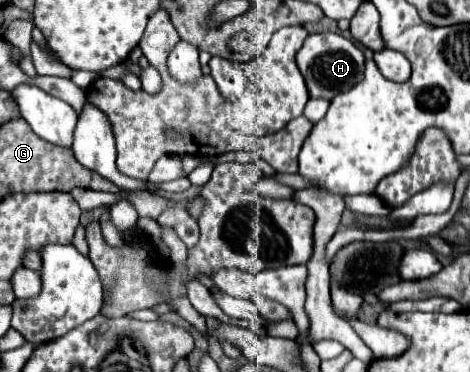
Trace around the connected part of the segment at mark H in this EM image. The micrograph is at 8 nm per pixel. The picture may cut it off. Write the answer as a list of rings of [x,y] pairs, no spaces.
[[[323,32],[311,34],[309,40],[305,40],[303,48],[297,52],[297,66],[305,78],[311,98],[333,100],[337,94],[351,90],[357,82],[363,80],[365,56],[351,40],[343,38],[341,34]]]

